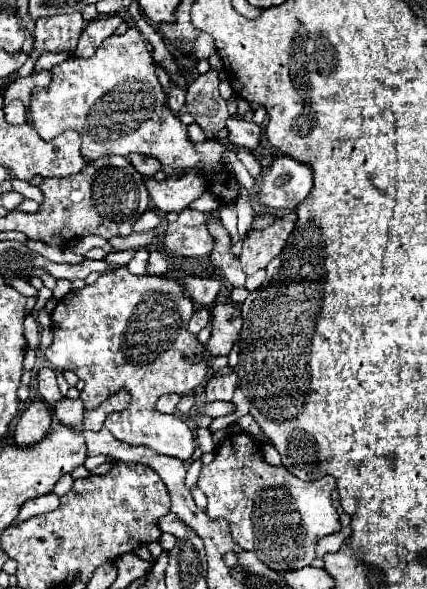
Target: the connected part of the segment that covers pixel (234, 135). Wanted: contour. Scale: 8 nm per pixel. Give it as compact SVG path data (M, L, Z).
M229 118L225 128L229 130L227 142L231 142L231 144L235 144L235 146L245 146L245 148L249 148L249 150L259 148L261 130L259 130L259 126L257 126L255 122L251 122L251 120Z

